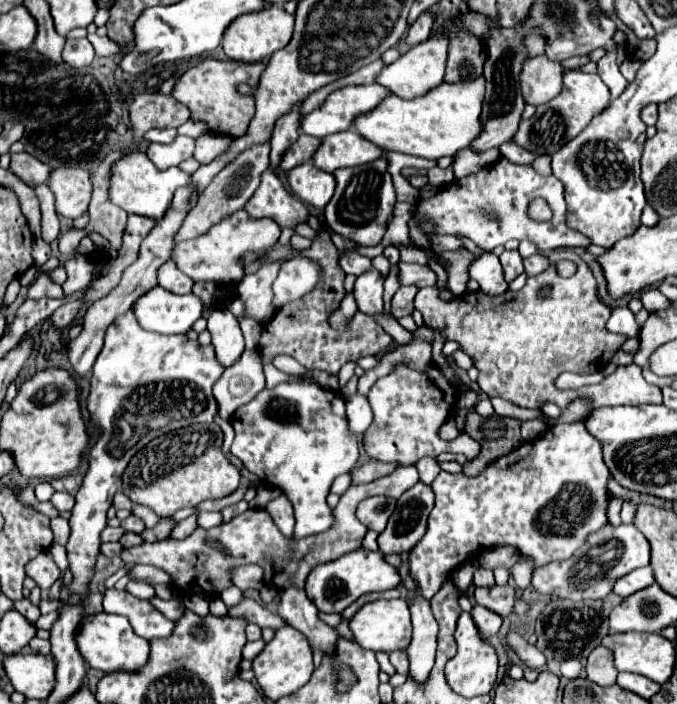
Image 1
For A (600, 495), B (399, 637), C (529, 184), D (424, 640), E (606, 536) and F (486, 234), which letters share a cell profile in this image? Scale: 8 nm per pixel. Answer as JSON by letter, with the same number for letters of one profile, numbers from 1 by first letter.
{"A":1,"B":2,"C":3,"D":4,"E":5,"F":3}

